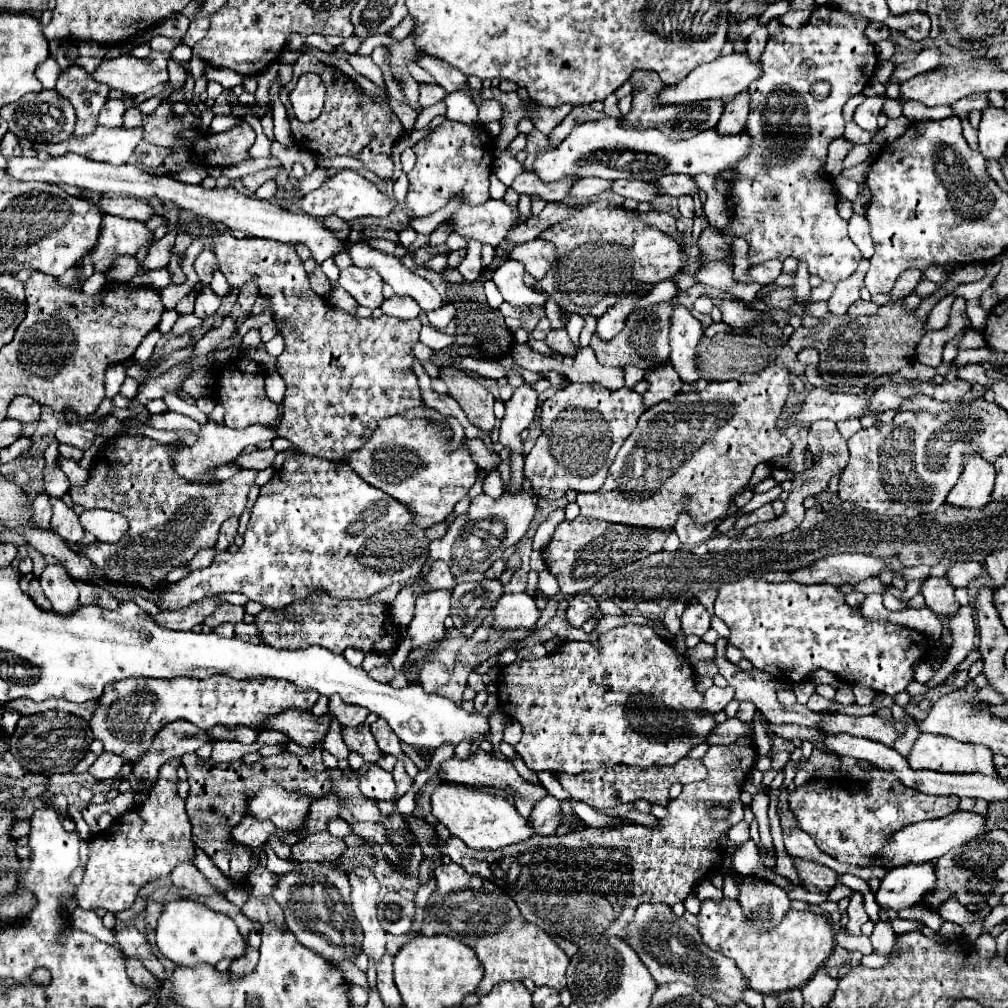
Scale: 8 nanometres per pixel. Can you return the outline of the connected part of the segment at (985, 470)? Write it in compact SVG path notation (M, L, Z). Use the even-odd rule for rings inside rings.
M967 453L963 457L963 473L957 485L947 495L947 503L959 507L983 507L993 493L995 469L981 453Z

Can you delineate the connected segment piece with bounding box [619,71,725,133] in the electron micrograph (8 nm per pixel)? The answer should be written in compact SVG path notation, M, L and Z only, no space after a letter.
M635 71L631 75L631 85L633 85L633 107L631 111L619 119L619 125L623 129L639 129L639 131L649 131L649 129L661 129L667 133L673 133L673 129L691 129L693 133L703 131L703 129L711 129L719 123L723 109L725 109L725 101L719 99L711 99L711 101L701 101L701 103L691 103L691 105L663 105L659 103L659 93L663 89L663 81L655 71Z

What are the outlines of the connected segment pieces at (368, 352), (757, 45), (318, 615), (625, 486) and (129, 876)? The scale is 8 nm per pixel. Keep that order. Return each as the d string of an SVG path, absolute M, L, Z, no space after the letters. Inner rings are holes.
M213 229L209 235L211 251L217 257L219 271L227 277L231 287L243 287L255 279L259 293L271 299L271 313L275 315L277 331L285 337L285 351L277 357L277 371L287 383L283 399L283 429L279 435L293 441L293 445L307 455L325 457L329 461L343 461L351 451L361 449L363 441L373 433L379 419L397 415L409 407L423 405L417 377L411 369L413 343L419 341L419 319L397 319L381 315L377 319L363 319L349 313L335 313L323 305L323 299L311 289L307 271L293 245L277 243L271 239L235 239L231 233L219 233Z
M759 25L747 39L747 55L753 59L753 61L759 61L763 49L765 49L765 43L767 43L767 25Z
M315 591L309 597L297 599L295 603L283 607L281 611L263 609L259 615L255 615L255 625L263 637L263 643L275 649L287 647L299 649L307 645L321 645L339 655L347 647L355 647L363 653L379 651L383 655L393 655L401 641L401 631L393 623L387 603L339 599L331 597L325 591Z
M771 365L757 375L733 381L715 381L709 383L703 391L677 393L675 397L671 397L671 401L649 407L639 419L637 429L619 449L603 487L595 493L577 495L581 515L609 523L673 529L677 515L683 509L683 497L689 495L691 501L687 505L687 511L697 523L725 517L733 505L733 497L747 485L753 469L759 463L769 463L773 457L791 453L791 441L777 429L777 419L791 387L791 371L785 365Z
M159 769L157 783L149 791L149 801L143 805L135 805L123 817L117 817L107 831L101 831L99 835L95 835L89 841L89 861L87 861L85 877L75 893L79 907L83 907L83 909L105 907L107 911L129 909L133 905L133 901L137 899L141 885L145 885L157 877L171 875L175 865L179 865L181 861L189 861L189 863L193 861L195 843L191 839L191 823L185 813L185 801L179 799L179 795L175 791L175 783L177 783L177 769L169 777L165 773L161 775L161 769Z

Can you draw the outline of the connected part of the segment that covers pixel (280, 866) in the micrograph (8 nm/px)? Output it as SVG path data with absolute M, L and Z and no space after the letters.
M265 846L263 849L267 854L267 869L269 869L271 873L283 874L289 871L294 871L295 869L299 869L295 862L290 860L282 860L277 857L270 847Z

